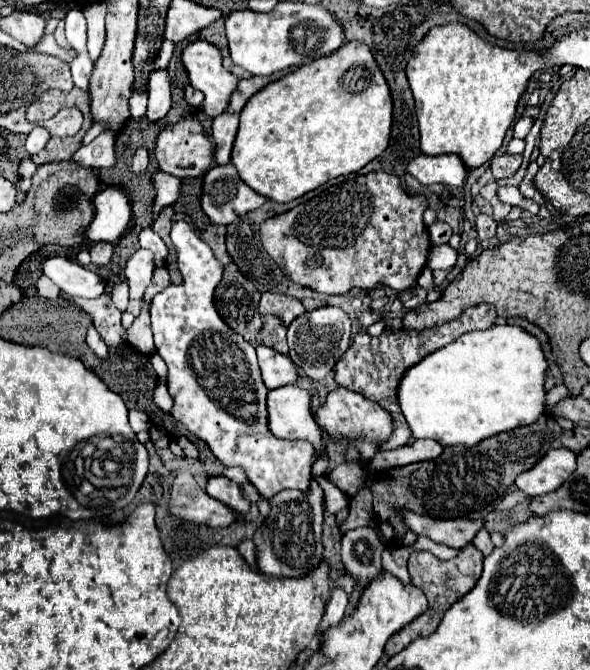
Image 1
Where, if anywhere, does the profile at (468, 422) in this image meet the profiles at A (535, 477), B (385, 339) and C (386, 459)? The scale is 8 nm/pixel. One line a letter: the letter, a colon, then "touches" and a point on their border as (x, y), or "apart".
A: apart
B: touches (418, 362)
C: touches (431, 439)

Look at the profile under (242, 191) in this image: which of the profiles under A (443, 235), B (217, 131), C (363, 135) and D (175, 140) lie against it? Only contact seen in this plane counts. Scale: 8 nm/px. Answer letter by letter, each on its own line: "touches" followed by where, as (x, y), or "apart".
A: apart
B: touches (222, 164)
C: touches (246, 182)
D: touches (208, 170)

